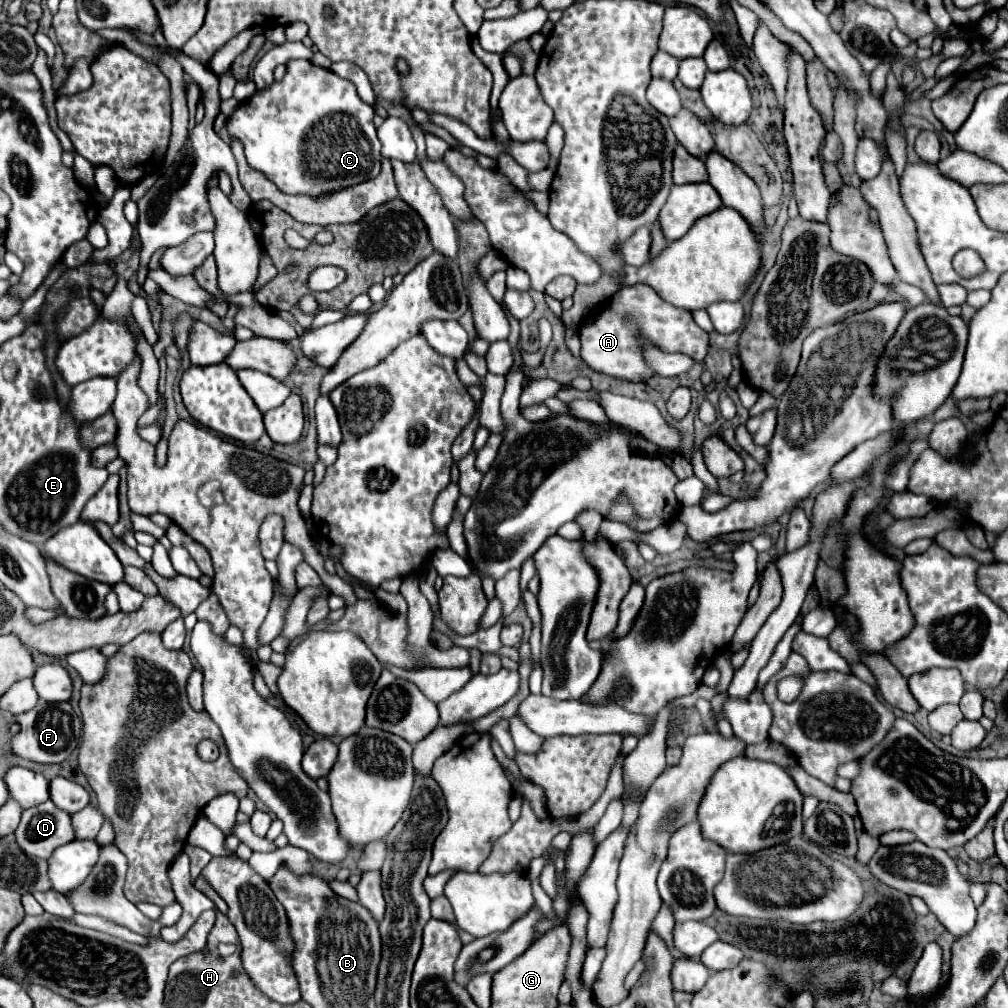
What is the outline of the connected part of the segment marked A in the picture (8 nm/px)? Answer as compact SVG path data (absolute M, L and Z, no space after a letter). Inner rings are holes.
M636 283L632 287L624 287L612 297L598 315L588 315L580 325L580 343L582 343L582 359L596 371L630 379L630 381L647 381L655 375L654 371L642 361L638 349L638 335L646 341L652 341L662 351L668 353L684 353L694 361L704 363L704 355L708 353L708 333L702 331L690 311L668 305L652 287L644 283Z

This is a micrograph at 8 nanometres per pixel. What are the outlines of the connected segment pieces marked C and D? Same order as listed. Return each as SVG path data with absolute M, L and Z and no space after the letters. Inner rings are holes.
M304 59L288 61L288 69L282 81L274 81L266 91L254 93L248 101L236 109L228 121L230 135L244 143L248 163L266 173L284 193L306 193L310 197L322 197L324 193L338 191L362 181L374 179L380 173L380 139L374 127L374 107L364 103L352 81L338 77L330 69L316 67Z
M52 801L26 809L16 829L16 841L24 853L40 859L48 859L54 849L72 839L74 829L70 825L70 815L60 811Z

